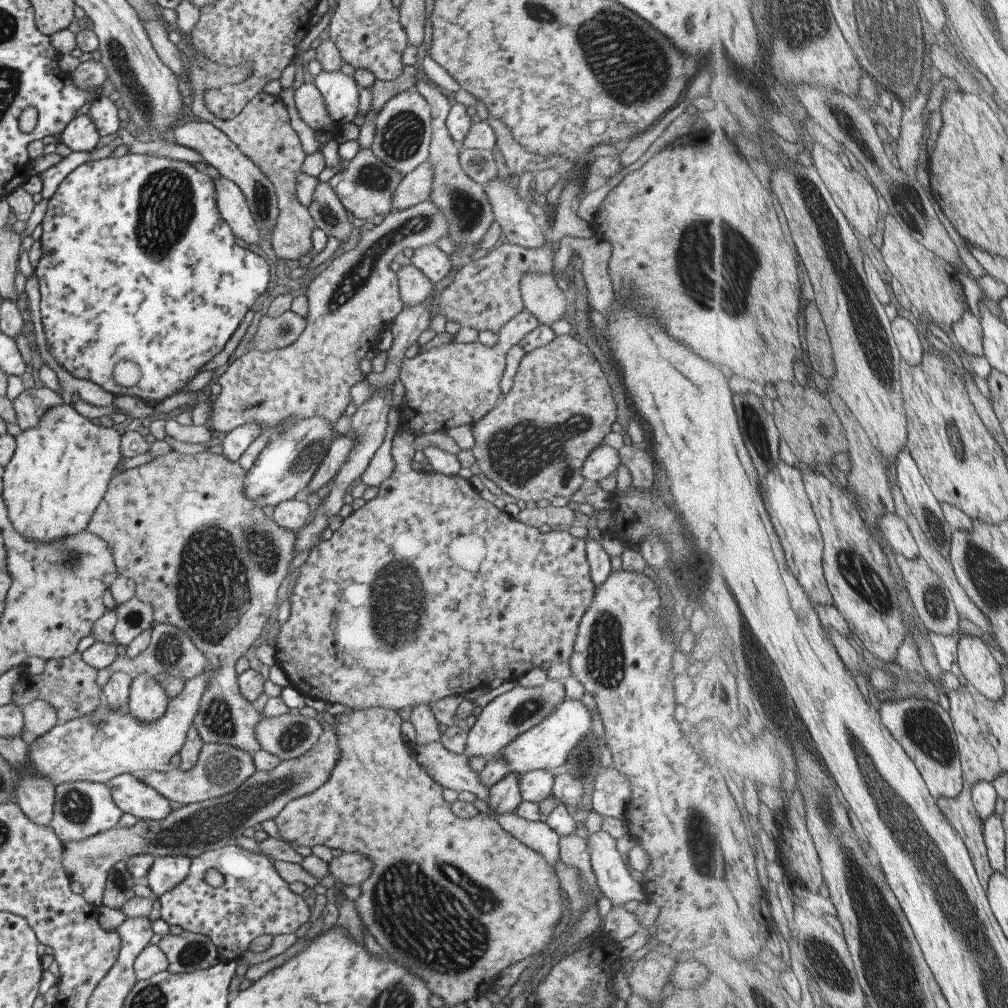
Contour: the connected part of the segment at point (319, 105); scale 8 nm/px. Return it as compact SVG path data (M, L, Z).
M311 82L301 84L294 91L294 101L297 116L314 133L324 133L331 139L339 136L340 122L330 117L322 94Z

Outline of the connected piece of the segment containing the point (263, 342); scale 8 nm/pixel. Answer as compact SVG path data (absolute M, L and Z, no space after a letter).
M287 310L279 317L261 316L254 335L256 351L271 351L292 344L305 329L306 320Z

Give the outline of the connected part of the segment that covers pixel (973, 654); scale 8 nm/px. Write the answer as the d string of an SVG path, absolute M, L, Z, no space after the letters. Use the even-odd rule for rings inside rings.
M963 635L958 642L958 666L980 696L996 702L1005 696L1003 670L983 637Z

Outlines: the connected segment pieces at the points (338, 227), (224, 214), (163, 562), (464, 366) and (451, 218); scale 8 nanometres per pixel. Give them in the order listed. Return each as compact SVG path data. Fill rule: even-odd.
M318 182L307 210L314 225L320 228L327 238L332 237L339 243L350 244L349 234L354 229L351 217L347 216L342 203L327 183Z
M222 177L214 180L214 187L218 212L235 238L251 245L259 245L262 238L259 225L253 221L241 190L233 182Z
M171 451L163 456L157 456L147 464L138 468L121 471L114 474L103 499L97 504L92 518L87 524L86 530L100 537L110 549L112 558L117 568L118 575L132 579L135 582L135 597L143 603L148 603L153 610L154 623L168 623L182 630L189 636L194 646L204 655L205 667L203 671L215 671L208 688L203 694L199 711L193 720L192 726L196 728L203 744L226 745L241 750L242 752L253 754L259 747L256 740L256 727L260 724L260 716L257 710L250 705L247 700L241 697L236 684L237 675L234 672L236 661L244 656L249 648L264 633L263 628L267 628L267 620L271 610L275 608L277 602L277 589L281 581L288 574L288 565L294 558L294 541L296 534L288 529L279 527L273 522L271 516L267 518L263 514L261 507L256 506L251 499L244 494L244 477L246 471L239 466L237 461L231 461L223 454L213 454L204 451L195 455L178 454Z
M523 308L520 314L495 333L498 342L492 348L482 346L478 341L470 344L454 341L422 354L417 353L411 359L401 356L398 379L405 389L406 400L403 399L398 409L386 415L389 425L395 432L403 426L406 431L413 431L415 437L424 433L445 432L453 426L475 425L499 404L500 381L507 352L537 326L537 320Z
M419 72L417 74L416 81L413 86L414 90L429 104L430 107L430 126L432 129L432 138L430 141L430 146L428 149L429 155L427 160L430 162L434 174L432 177L431 193L429 194L428 200L433 201L439 210L442 211L443 217L446 219L448 224L448 238L451 238L453 242L457 243L458 254L449 255L451 260L452 268L457 268L457 271L467 262L469 259L469 254L473 252L476 248L475 243L483 238L484 234L489 230L491 223L494 221L492 216L492 211L488 201L486 200L486 195L484 194L483 188L476 184L468 175L460 168L458 164L458 150L457 143L451 139L449 136L447 128L445 127L444 121L446 120L447 114L449 113L451 104L449 104L448 99L442 90L431 84L429 80Z

